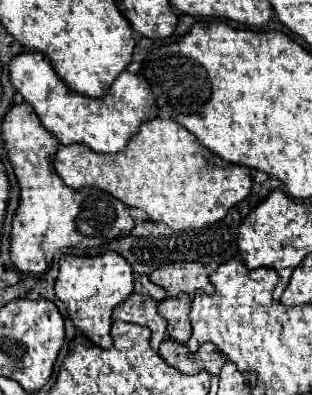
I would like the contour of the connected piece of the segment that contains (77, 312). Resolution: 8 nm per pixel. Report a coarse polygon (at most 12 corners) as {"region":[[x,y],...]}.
{"region":[[116,251],[62,255],[56,297],[102,349],[134,287]]}

